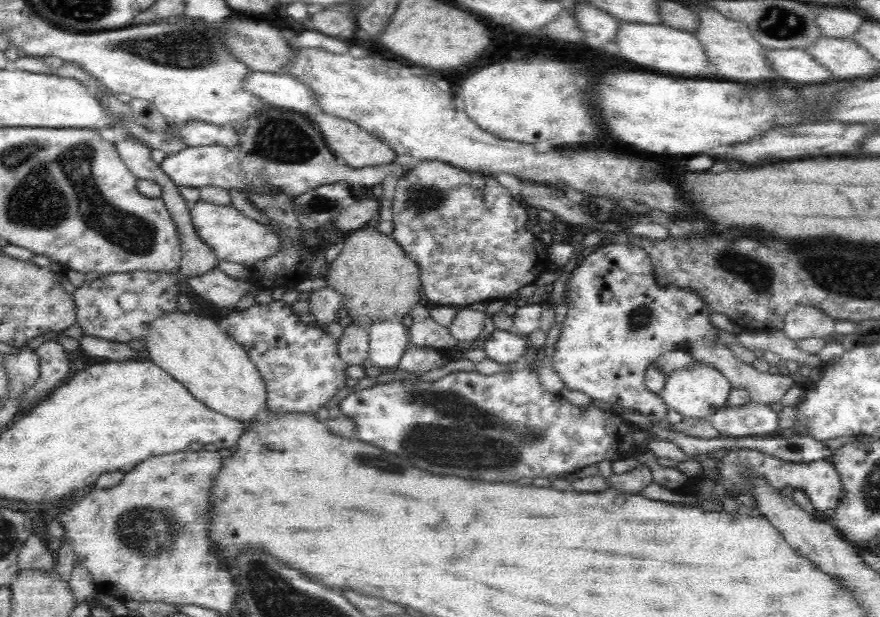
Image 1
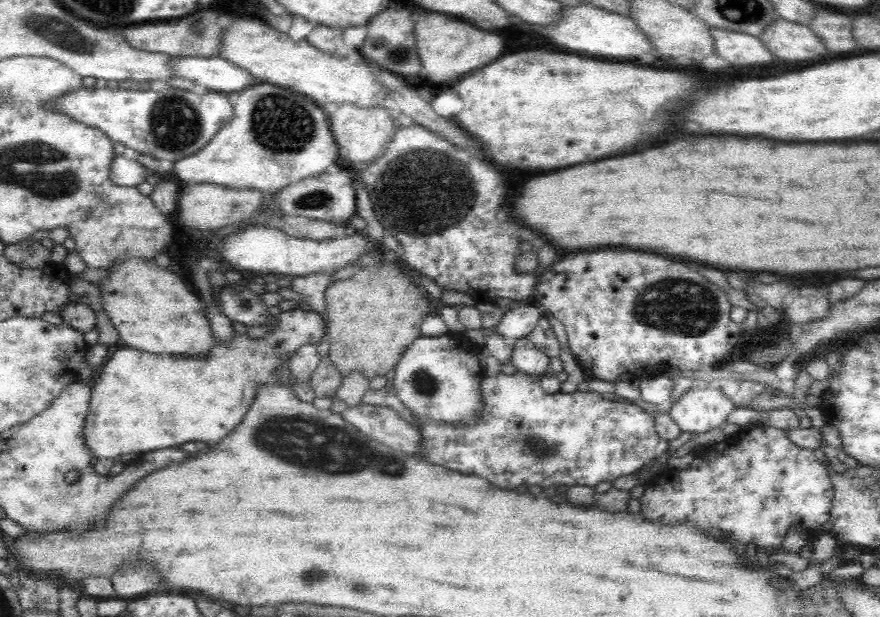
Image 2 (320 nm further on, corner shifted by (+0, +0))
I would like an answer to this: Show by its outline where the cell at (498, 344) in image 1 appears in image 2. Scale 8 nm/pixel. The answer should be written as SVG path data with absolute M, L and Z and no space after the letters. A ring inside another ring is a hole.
M526 337L514 342L511 363L520 374L539 379L546 376L551 357Z

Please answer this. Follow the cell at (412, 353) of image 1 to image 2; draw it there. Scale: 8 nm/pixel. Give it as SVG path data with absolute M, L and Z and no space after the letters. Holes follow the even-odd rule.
M420 336L405 350L396 366L396 377L389 385L412 418L420 422L434 421L448 425L475 425L483 415L485 402L481 384L486 377L477 354L466 351L454 339L444 336Z

